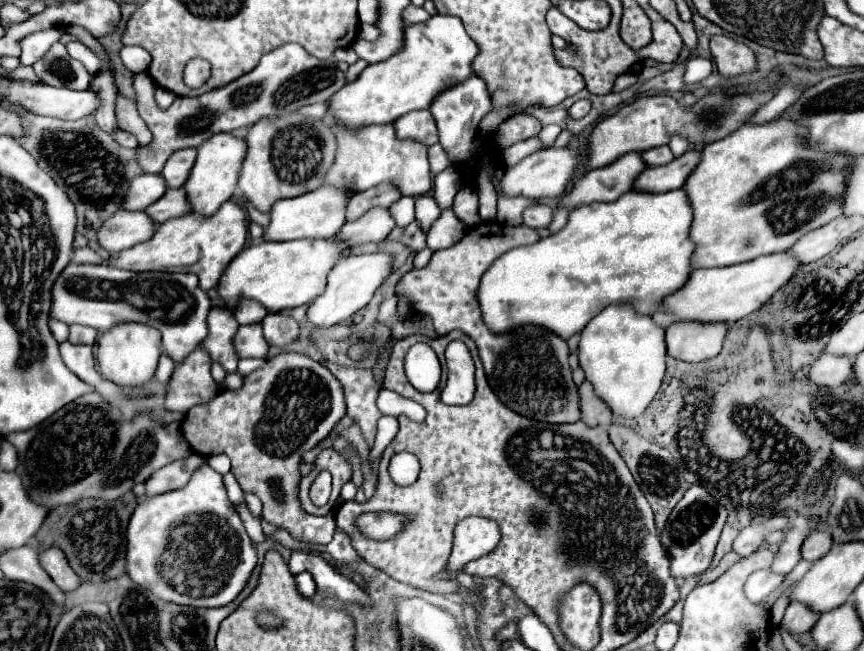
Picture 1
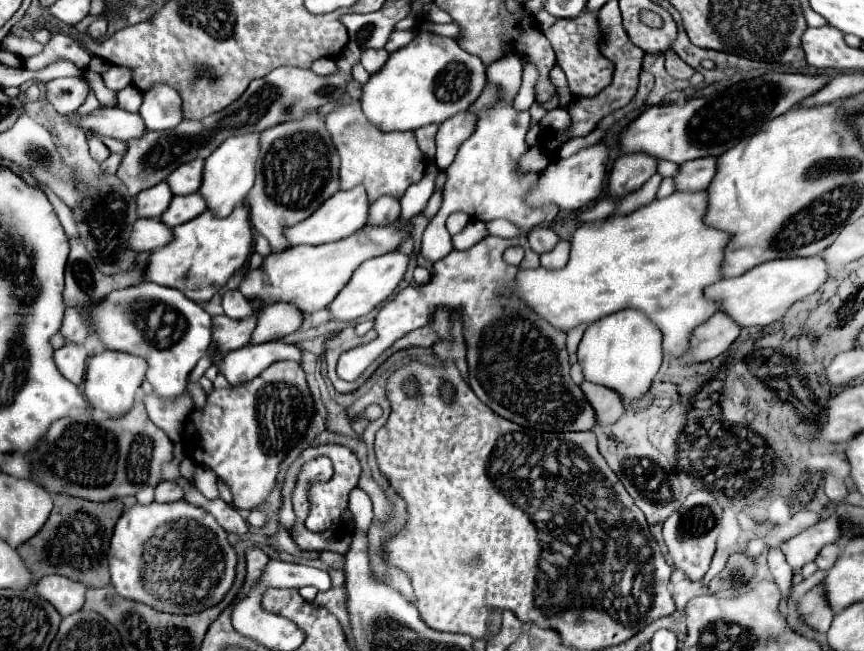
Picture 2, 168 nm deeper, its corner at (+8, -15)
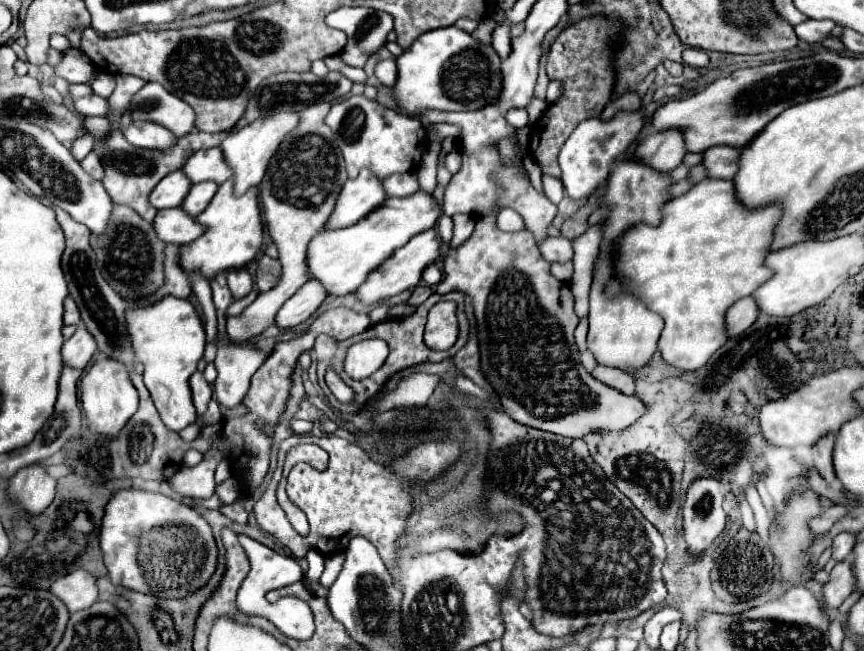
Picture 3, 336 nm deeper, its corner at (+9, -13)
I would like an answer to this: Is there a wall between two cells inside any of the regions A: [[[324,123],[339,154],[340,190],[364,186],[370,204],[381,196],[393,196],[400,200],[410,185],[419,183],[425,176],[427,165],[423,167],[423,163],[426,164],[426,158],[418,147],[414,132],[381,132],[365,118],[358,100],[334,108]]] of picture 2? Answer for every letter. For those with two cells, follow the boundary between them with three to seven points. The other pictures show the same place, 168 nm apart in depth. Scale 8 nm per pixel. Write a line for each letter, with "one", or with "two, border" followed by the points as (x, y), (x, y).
A: one

